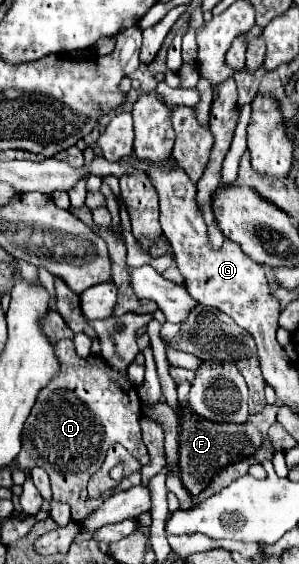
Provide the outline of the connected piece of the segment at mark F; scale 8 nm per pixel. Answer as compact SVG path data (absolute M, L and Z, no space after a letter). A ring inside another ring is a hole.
M183 409L179 423L181 423L181 427L179 427L179 433L181 433L179 465L181 465L183 485L187 487L187 491L191 495L199 495L207 487L213 473L217 473L221 467L253 455L257 451L257 447L261 445L261 433L253 423L219 425L219 423L211 423L211 421L195 417L189 409Z

